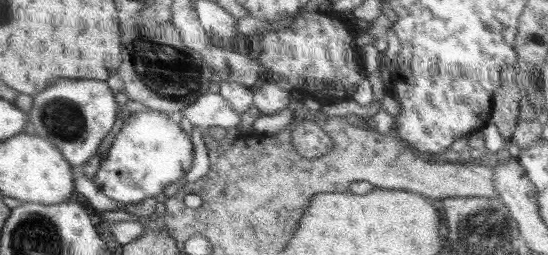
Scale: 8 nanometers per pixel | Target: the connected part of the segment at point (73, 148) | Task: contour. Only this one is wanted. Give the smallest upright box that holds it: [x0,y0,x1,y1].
[29,79,118,167]

